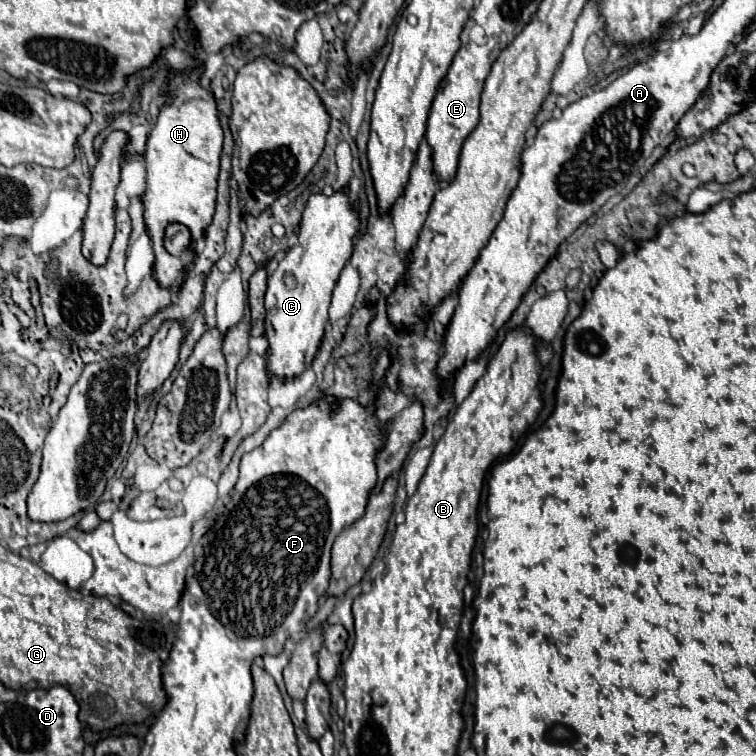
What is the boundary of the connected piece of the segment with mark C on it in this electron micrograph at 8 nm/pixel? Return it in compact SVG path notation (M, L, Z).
M334 191L330 197L312 193L308 197L300 233L294 247L278 261L278 269L268 279L266 291L266 337L270 343L268 371L272 377L296 377L310 367L312 357L318 353L318 343L328 323L328 307L332 289L352 255L352 239L360 233L358 207L350 201L348 193Z

